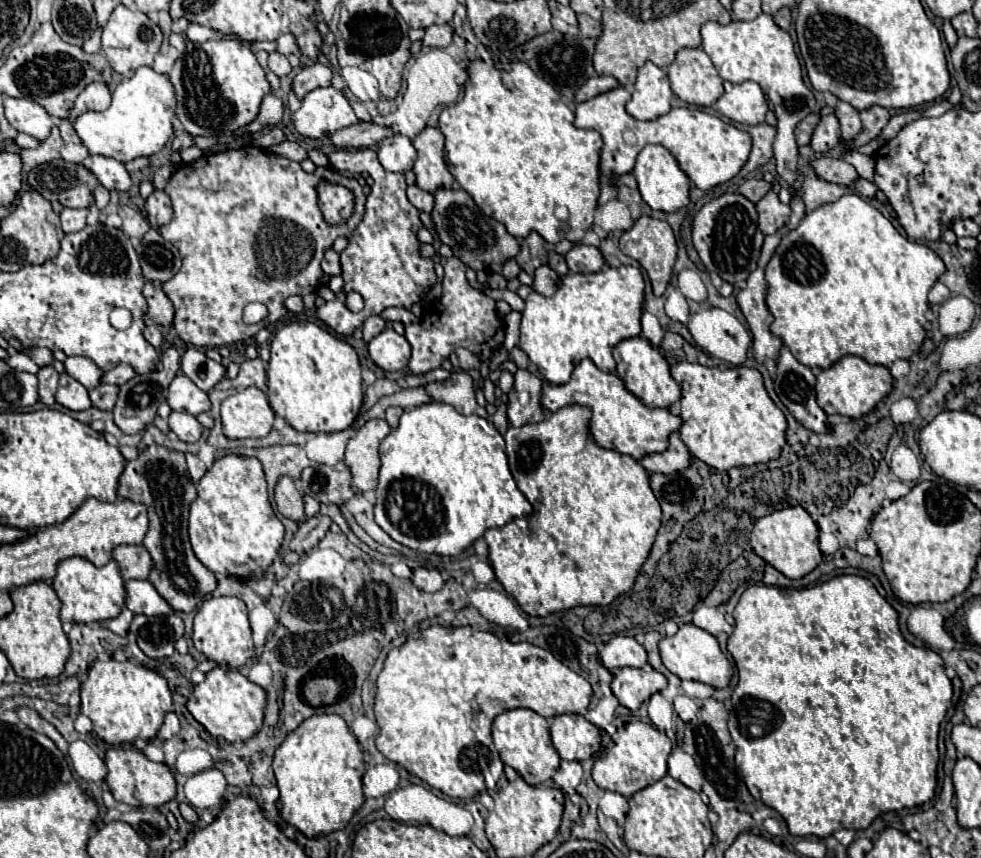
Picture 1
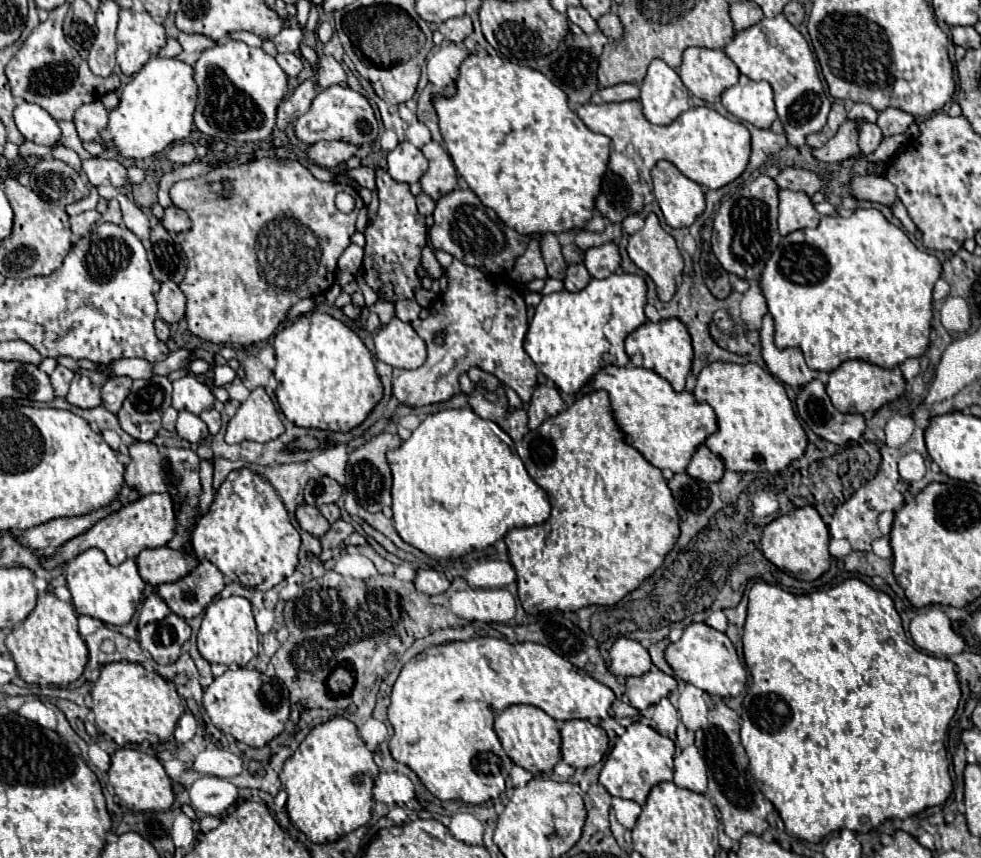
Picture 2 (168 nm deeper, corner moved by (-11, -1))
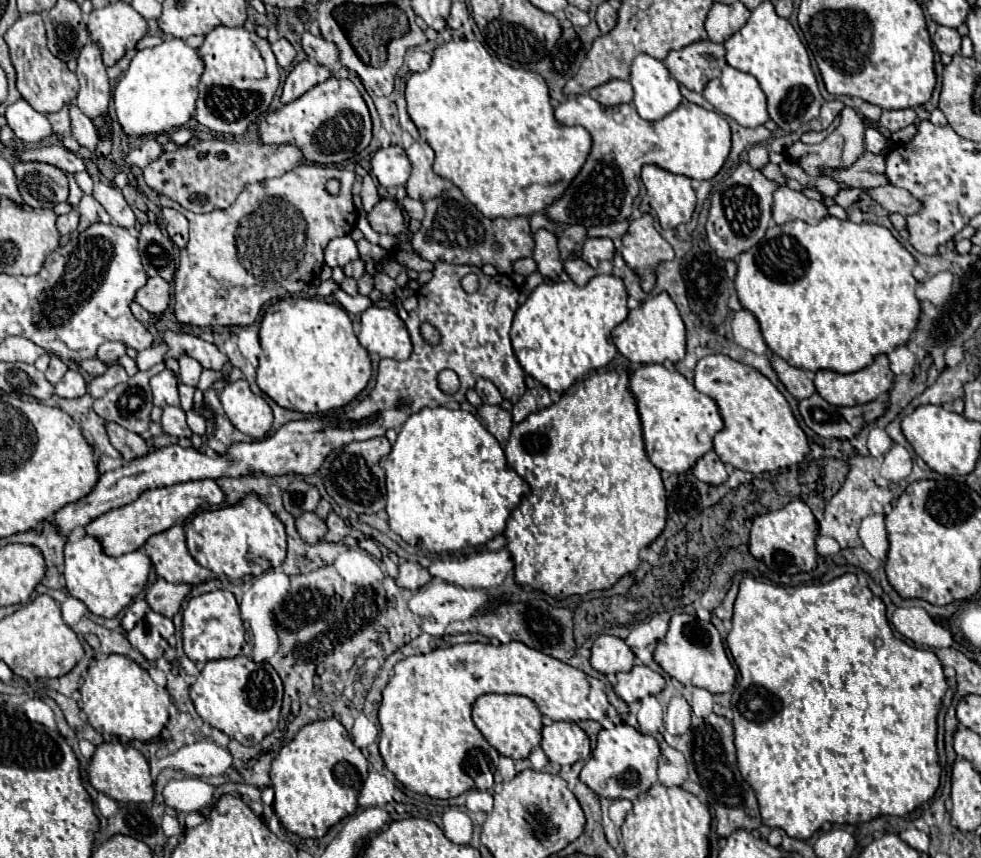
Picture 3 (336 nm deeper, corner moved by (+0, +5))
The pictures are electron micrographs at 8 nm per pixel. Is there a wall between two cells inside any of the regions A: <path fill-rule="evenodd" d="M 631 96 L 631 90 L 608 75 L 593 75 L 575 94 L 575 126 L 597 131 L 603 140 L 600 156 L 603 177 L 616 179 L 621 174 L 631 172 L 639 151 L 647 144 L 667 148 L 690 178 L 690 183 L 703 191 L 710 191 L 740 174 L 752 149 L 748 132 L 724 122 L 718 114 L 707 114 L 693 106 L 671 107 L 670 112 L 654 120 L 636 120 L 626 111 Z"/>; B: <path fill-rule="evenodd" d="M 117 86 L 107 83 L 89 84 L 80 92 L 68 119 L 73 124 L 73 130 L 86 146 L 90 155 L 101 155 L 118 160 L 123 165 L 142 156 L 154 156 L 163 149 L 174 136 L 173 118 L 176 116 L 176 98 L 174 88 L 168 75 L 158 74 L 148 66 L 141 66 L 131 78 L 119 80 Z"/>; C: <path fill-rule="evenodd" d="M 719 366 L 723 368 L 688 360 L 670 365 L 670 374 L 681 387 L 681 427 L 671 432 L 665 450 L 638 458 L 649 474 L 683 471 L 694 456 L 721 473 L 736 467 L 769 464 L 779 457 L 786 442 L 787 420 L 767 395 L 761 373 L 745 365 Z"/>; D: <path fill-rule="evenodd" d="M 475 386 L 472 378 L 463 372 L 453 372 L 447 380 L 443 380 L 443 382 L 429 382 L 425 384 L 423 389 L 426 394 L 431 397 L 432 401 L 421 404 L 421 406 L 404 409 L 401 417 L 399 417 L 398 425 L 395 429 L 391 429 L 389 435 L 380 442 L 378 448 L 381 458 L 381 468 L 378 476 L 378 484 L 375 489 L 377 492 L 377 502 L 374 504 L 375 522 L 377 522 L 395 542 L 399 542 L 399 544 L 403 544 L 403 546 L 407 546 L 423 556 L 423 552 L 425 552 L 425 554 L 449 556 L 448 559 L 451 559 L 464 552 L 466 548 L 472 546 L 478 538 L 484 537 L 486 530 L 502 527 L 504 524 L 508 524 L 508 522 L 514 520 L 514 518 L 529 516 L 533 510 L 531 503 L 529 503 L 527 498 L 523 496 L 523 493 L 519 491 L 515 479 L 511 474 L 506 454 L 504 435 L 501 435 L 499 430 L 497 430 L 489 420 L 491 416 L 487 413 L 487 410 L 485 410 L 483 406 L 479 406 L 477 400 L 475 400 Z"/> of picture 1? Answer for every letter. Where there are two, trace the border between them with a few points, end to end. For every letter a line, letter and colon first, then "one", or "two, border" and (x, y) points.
A: two, border (618, 85), (597, 95), (576, 103)
B: two, border (112, 88), (111, 100), (105, 109), (87, 110), (71, 122)
C: two, border (678, 431), (678, 436), (692, 456)
D: two, border (432, 401), (443, 401), (452, 405), (460, 413), (477, 413), (488, 419)

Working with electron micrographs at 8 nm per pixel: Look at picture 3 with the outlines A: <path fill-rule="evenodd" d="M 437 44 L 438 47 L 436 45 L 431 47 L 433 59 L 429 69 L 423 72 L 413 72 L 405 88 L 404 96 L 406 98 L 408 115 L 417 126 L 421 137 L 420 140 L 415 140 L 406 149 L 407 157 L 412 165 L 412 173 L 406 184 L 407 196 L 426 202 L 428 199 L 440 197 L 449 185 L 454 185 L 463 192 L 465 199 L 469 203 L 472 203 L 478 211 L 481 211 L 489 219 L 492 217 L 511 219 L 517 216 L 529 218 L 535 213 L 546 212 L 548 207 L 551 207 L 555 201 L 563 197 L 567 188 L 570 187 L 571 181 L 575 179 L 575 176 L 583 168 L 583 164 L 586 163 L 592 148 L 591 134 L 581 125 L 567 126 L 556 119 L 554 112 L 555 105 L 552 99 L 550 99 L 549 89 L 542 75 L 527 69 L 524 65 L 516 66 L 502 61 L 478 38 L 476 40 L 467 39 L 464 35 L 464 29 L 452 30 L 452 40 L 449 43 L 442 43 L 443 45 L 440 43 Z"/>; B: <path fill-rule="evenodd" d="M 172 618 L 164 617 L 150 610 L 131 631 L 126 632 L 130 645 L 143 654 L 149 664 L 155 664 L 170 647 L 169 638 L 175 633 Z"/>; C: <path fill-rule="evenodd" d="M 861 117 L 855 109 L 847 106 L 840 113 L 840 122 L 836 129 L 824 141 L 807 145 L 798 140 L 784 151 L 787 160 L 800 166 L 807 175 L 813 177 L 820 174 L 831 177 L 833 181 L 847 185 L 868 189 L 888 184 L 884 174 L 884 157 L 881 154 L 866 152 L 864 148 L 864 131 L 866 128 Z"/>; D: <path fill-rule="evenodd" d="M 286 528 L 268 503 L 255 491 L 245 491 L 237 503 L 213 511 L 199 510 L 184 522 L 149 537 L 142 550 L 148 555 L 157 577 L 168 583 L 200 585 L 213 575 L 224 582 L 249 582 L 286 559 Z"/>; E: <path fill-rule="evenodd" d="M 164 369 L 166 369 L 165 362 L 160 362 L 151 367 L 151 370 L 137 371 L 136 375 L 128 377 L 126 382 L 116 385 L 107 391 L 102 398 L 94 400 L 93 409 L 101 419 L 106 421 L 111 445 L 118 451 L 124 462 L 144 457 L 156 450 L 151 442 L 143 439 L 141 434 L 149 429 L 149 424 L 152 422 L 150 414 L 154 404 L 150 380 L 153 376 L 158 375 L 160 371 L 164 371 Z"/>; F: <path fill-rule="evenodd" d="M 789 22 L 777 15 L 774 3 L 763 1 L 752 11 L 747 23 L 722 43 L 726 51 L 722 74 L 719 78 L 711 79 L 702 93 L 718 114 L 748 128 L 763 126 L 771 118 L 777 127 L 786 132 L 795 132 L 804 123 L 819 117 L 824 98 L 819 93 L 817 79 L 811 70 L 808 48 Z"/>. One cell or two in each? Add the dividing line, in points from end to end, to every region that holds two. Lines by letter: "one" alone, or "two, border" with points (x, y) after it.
A: two, border (421, 139), (434, 152), (433, 169), (449, 184)
B: one
C: two, border (866, 152), (848, 166), (824, 166), (819, 171), (820, 173)
D: two, border (184, 522), (183, 531), (188, 552), (211, 575)
E: two, border (106, 422), (116, 422), (140, 435)
F: two, border (726, 64), (748, 72), (758, 82), (765, 95), (767, 114), (770, 117)

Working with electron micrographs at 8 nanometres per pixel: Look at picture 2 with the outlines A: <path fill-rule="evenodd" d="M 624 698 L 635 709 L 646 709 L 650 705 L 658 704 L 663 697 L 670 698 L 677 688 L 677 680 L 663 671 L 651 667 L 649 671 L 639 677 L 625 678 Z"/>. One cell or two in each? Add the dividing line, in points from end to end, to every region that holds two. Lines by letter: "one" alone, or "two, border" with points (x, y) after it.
A: one

